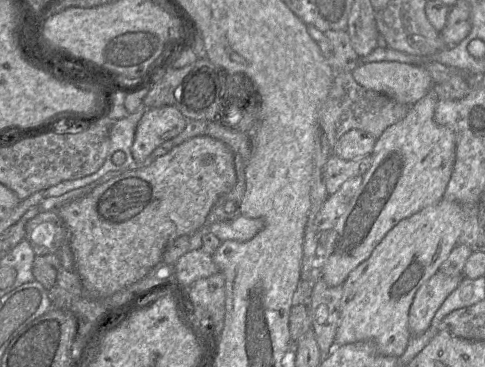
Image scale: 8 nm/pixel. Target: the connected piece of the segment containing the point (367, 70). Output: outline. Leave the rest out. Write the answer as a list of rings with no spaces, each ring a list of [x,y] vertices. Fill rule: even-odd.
[[[397,61],[360,63],[352,76],[360,86],[409,106],[432,92],[434,85],[422,66]]]

